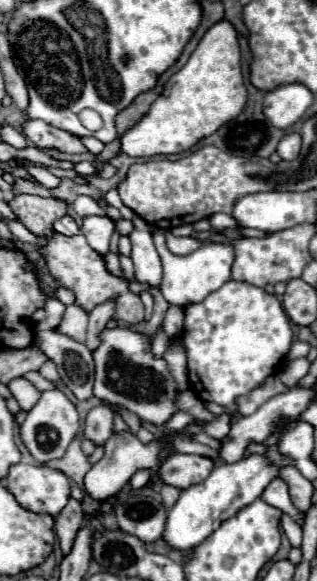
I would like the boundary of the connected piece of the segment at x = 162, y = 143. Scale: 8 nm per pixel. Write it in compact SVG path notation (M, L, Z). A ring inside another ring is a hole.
M222 19L216 25L212 25L204 37L200 39L200 43L196 45L196 49L192 51L188 63L176 71L168 83L164 85L162 97L160 101L154 101L150 107L150 113L132 129L128 129L122 137L122 151L130 157L152 157L152 155L174 155L174 153L182 153L192 149L200 139L216 133L224 123L236 119L248 99L248 91L244 85L244 77L242 77L242 69L240 69L240 45L238 45L238 35L236 29L230 21Z

